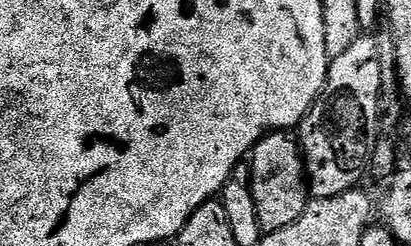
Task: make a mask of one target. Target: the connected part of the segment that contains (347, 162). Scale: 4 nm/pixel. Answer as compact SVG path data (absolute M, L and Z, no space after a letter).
M361 36L342 52L342 56L328 63L326 84L319 98L310 108L310 112L298 122L298 141L300 153L304 156L306 181L312 198L336 198L348 190L361 185L364 173L368 174L372 164L372 153L377 146L380 134L380 98L383 82L378 56L378 44L375 37Z

